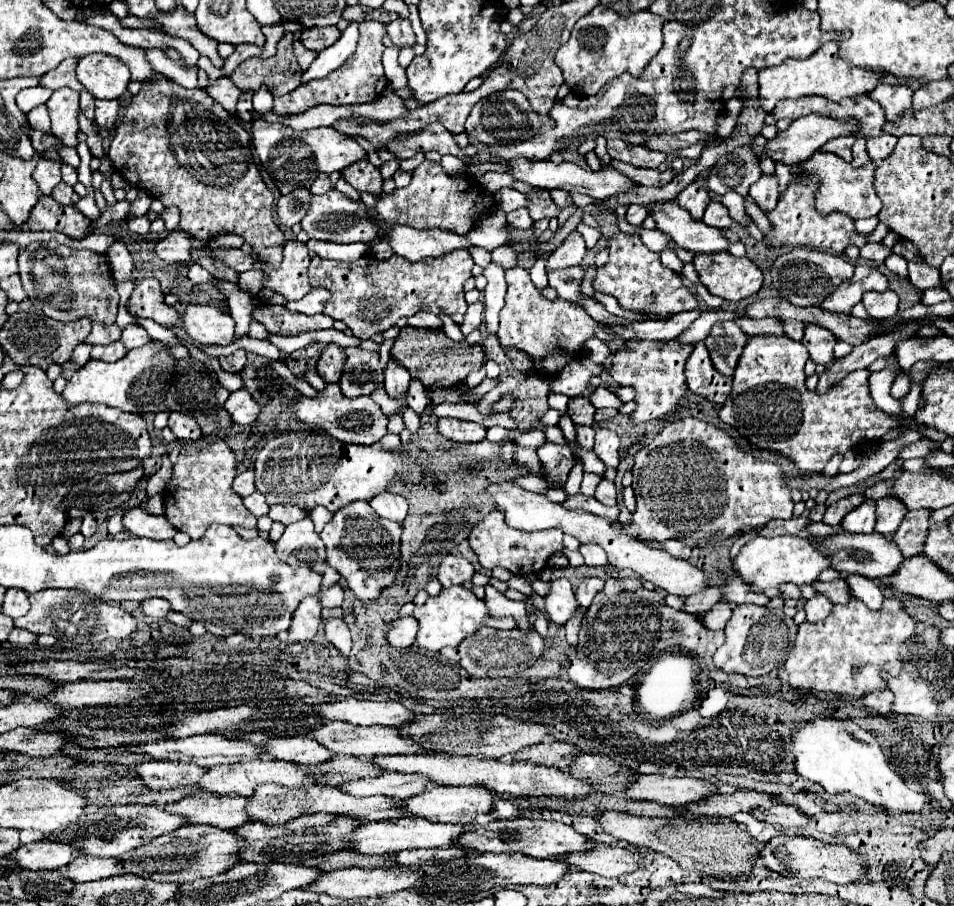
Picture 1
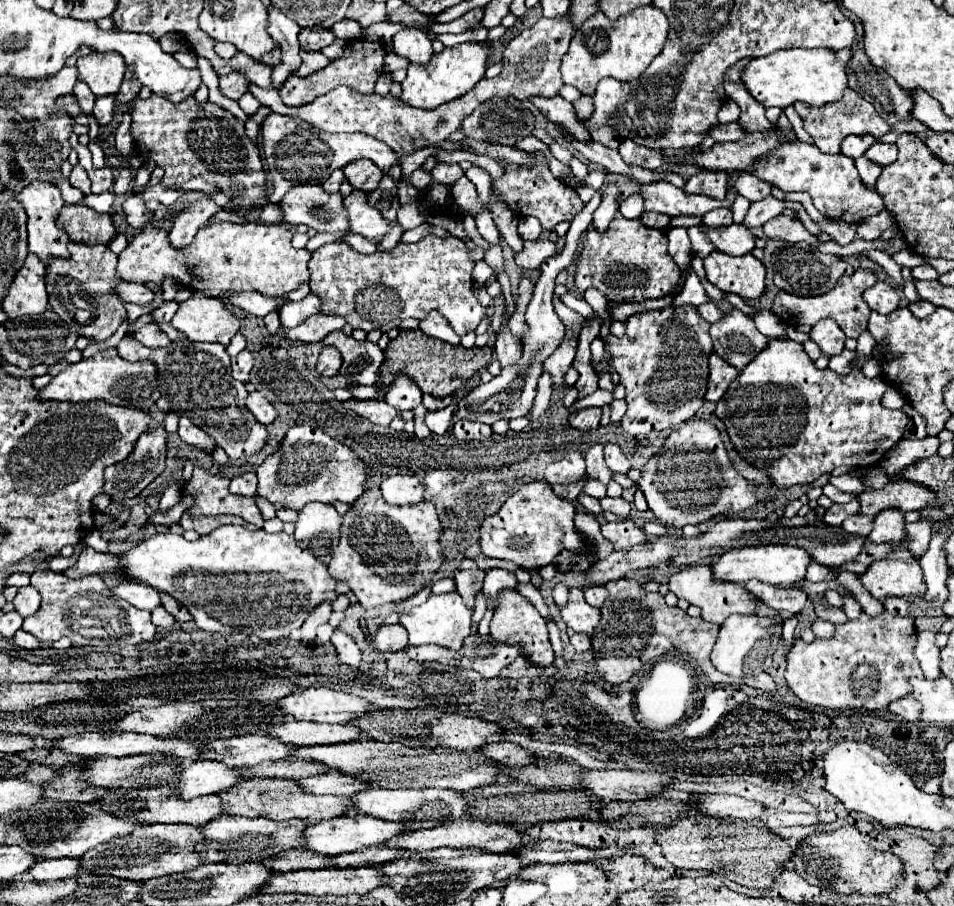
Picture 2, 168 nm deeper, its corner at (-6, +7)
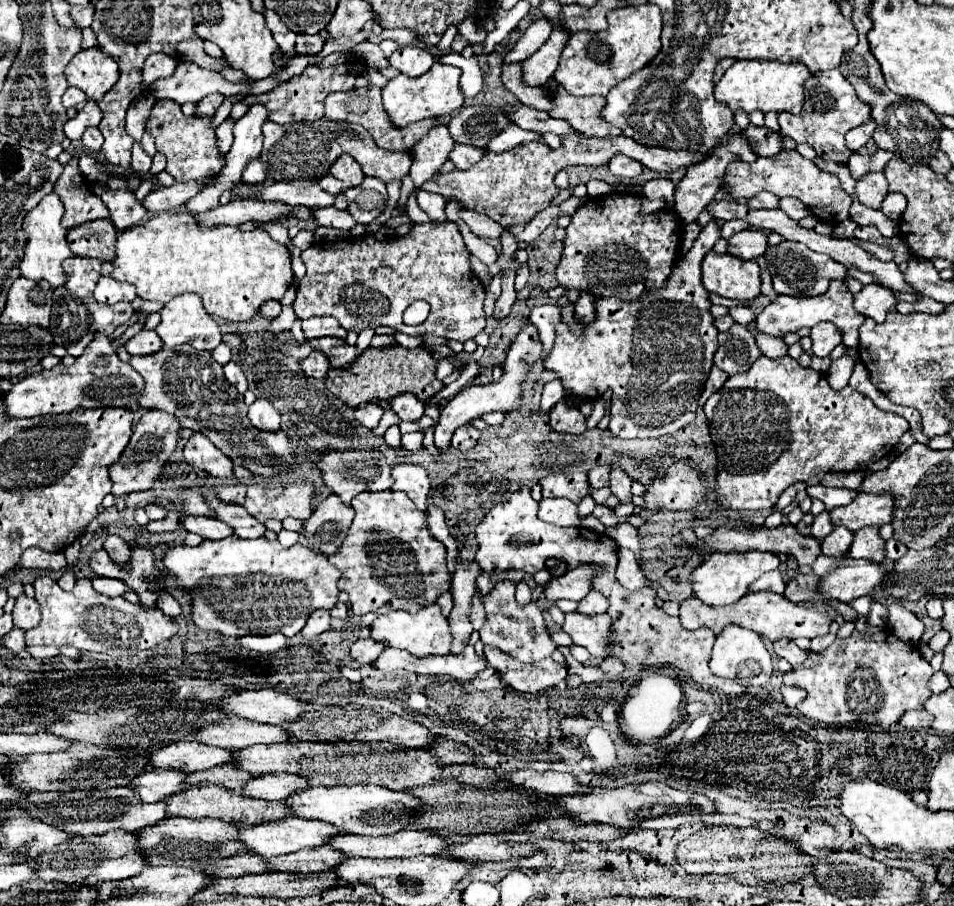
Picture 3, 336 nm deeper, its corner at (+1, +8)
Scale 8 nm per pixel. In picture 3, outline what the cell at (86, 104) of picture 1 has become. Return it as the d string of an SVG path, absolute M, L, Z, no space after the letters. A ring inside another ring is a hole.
M67 87L67 91L63 93L63 105L65 107L77 107L79 103L87 101L87 95L81 91L81 89L75 89L75 87Z

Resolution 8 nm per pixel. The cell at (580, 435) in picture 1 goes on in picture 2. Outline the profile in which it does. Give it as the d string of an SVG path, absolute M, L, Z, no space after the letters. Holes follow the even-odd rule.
M594 444L584 458L588 464L588 478L596 478L602 484L608 484L608 480L612 478L612 472L610 468L606 468L606 462L604 462L604 446Z

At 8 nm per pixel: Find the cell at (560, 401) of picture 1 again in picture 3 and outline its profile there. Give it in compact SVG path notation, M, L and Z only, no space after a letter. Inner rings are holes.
M605 195L589 199L571 219L565 237L565 249L561 263L557 265L557 281L565 287L565 293L557 299L559 307L571 304L567 291L581 289L593 297L617 297L625 301L635 301L651 289L659 289L671 275L675 259L681 249L681 225L673 211L657 211L651 215L639 213L639 199L633 195Z

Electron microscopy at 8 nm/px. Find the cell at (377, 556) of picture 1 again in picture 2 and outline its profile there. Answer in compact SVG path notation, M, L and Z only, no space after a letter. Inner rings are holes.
M370 488L344 514L344 524L340 528L342 538L332 552L328 572L334 580L346 582L364 608L376 608L386 602L402 602L418 594L424 586L428 586L432 576L440 570L444 560L442 546L440 546L442 530L444 528L440 524L434 504L420 502L420 504L406 504L406 506L390 506L382 498L380 488Z

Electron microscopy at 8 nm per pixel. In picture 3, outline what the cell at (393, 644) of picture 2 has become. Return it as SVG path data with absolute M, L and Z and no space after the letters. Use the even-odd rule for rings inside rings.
M371 637L359 639L359 641L355 641L355 643L351 645L351 657L353 657L357 663L361 663L361 665L373 663L373 661L383 653L385 647L387 647L385 641L375 641L375 639L371 639Z

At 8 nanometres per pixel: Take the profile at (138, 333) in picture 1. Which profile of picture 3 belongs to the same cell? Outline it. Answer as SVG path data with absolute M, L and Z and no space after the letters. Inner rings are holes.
M141 329L135 337L131 337L127 343L125 343L125 349L129 351L129 355L149 355L149 353L155 353L163 347L159 335L155 331L149 331L149 329Z

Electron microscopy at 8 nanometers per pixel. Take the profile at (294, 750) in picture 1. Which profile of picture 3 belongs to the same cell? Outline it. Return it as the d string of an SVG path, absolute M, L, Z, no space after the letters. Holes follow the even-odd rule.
M177 741L169 747L157 749L151 755L151 765L159 769L181 769L187 773L205 771L235 759L237 749L213 747L197 741Z

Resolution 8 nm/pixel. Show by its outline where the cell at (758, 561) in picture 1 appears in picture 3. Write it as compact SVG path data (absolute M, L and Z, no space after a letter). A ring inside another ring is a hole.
M747 551L747 553L711 553L693 573L693 593L707 605L729 605L735 603L749 591L749 585L759 579L763 573L773 571L781 565L779 555L775 553L761 553L761 551Z

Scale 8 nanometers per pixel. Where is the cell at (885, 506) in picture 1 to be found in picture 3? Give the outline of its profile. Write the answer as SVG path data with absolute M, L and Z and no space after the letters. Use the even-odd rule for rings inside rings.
M863 527L861 531L855 531L855 539L849 547L849 557L881 563L885 559L885 539L881 537L879 527Z

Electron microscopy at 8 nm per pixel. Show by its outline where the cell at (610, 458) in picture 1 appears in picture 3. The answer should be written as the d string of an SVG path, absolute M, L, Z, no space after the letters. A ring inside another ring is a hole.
M621 467L611 469L609 489L613 491L613 495L617 495L619 501L631 501L631 479Z

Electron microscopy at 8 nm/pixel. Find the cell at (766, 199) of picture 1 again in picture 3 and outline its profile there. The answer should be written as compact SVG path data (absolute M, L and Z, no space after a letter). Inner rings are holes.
M731 219L731 221L723 223L721 235L723 235L723 239L729 239L733 233L739 233L743 229L749 229L749 223L745 219Z

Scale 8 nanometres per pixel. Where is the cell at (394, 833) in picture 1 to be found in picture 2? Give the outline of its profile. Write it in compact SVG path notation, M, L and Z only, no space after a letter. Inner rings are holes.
M336 816L330 820L320 820L316 824L308 824L302 832L302 846L316 852L316 854L326 854L326 856L336 856L340 852L352 852L364 846L376 846L376 844L384 844L386 840L398 836L400 832L404 832L404 824L394 824L394 822L384 822L372 816Z

